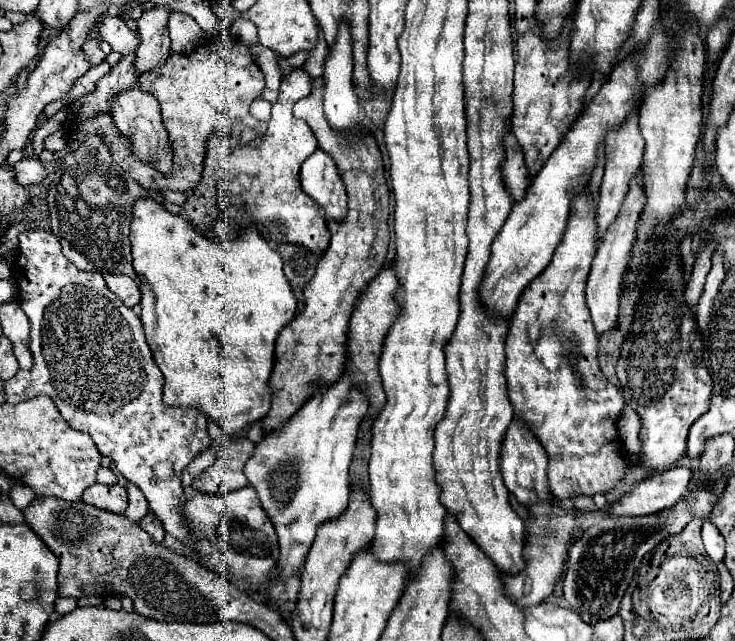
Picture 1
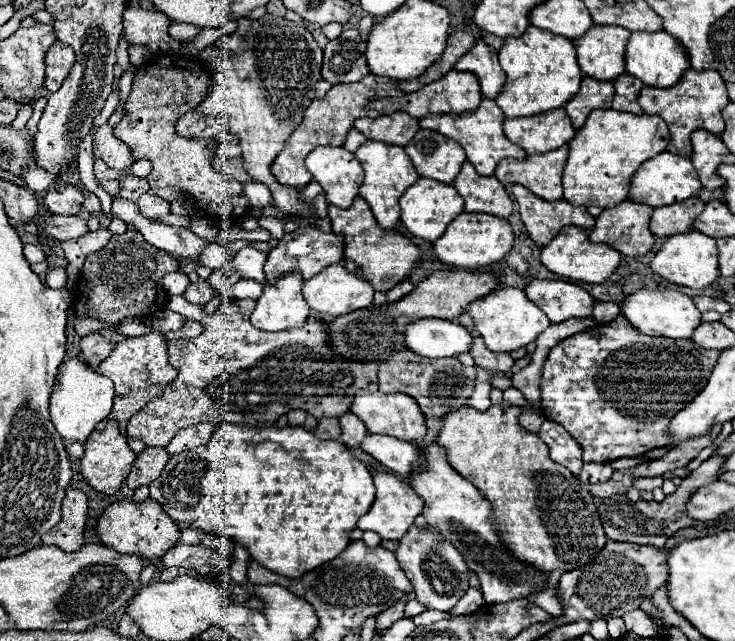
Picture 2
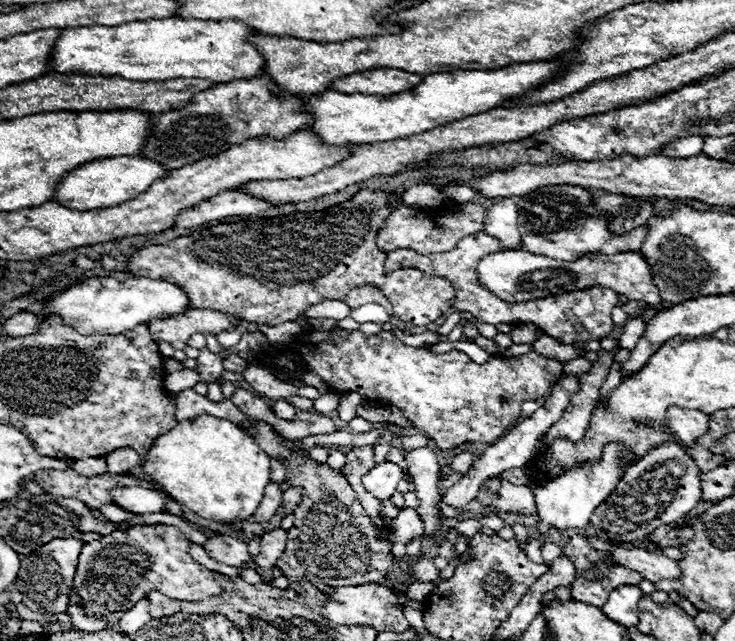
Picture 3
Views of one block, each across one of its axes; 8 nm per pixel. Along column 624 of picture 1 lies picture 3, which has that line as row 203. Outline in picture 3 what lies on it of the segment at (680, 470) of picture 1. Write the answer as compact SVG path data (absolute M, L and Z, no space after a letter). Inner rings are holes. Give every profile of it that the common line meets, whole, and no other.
M510 198L498 200L490 208L486 208L484 232L502 240L502 246L506 250L518 250L520 248L518 216L520 216L518 206Z

